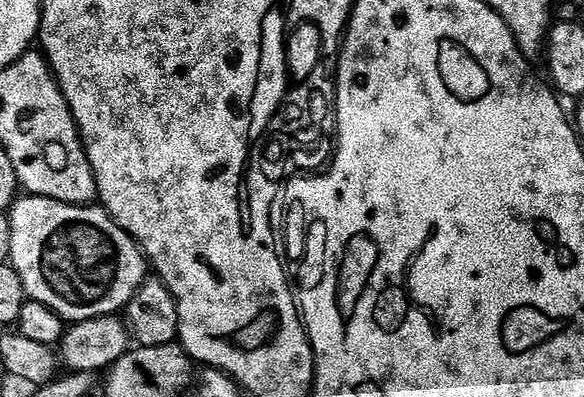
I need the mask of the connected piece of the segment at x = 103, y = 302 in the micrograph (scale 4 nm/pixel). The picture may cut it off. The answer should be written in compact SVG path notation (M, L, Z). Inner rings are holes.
M119 228L116 230L116 278L112 278L112 282L42 282L42 304L65 323L88 324L96 317L119 315L140 291L149 274L144 251L123 228Z

